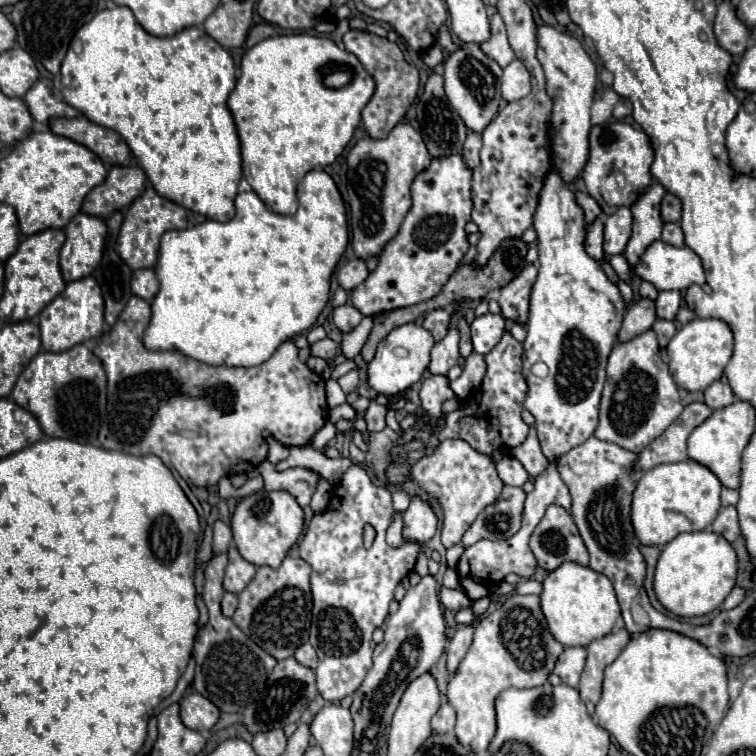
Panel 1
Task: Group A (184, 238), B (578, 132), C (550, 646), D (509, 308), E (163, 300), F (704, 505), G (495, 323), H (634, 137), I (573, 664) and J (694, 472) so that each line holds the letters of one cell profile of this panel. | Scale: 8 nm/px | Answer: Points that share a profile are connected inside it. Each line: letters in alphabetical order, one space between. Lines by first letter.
A E
B
C
D
F J
G
H
I

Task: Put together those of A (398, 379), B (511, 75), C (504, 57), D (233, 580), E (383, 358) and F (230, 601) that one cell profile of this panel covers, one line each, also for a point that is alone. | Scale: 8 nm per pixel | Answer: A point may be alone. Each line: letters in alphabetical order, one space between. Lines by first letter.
A E
B
C
D
F

